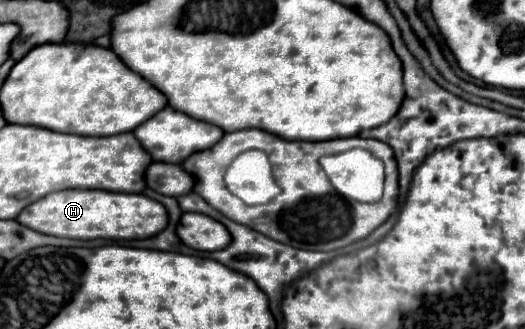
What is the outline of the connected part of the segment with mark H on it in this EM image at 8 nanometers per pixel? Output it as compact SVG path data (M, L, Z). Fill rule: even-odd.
M62 190L52 192L38 202L30 204L18 216L20 224L26 224L32 230L40 230L50 236L74 238L74 240L136 240L150 238L162 232L168 224L166 208L142 194L122 194L108 190Z

